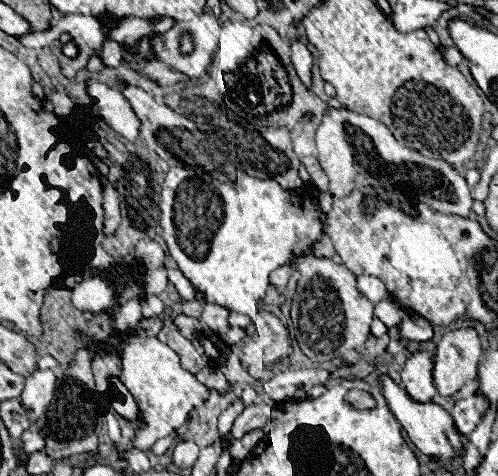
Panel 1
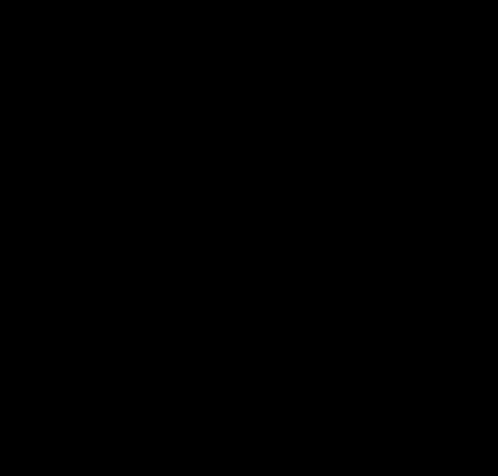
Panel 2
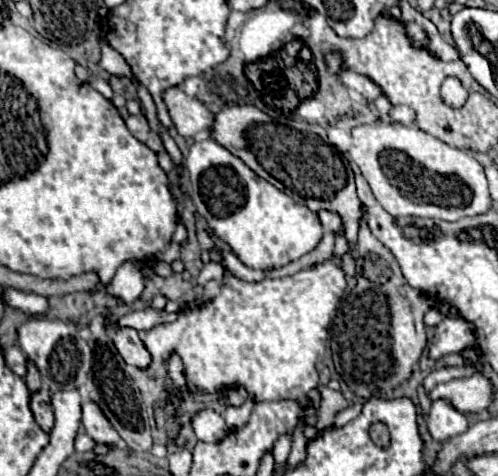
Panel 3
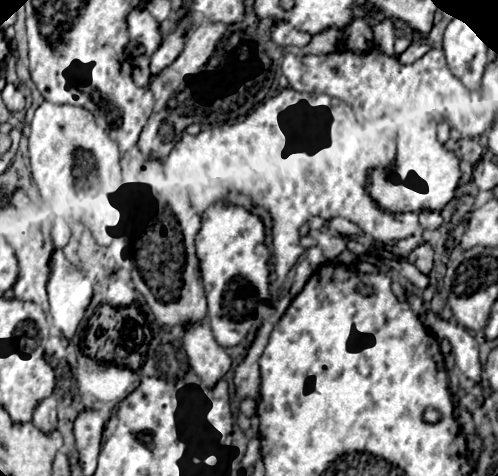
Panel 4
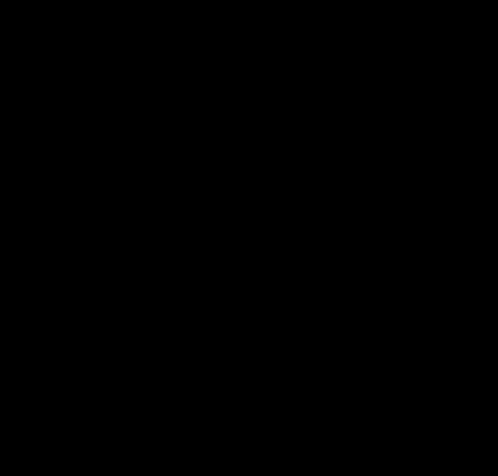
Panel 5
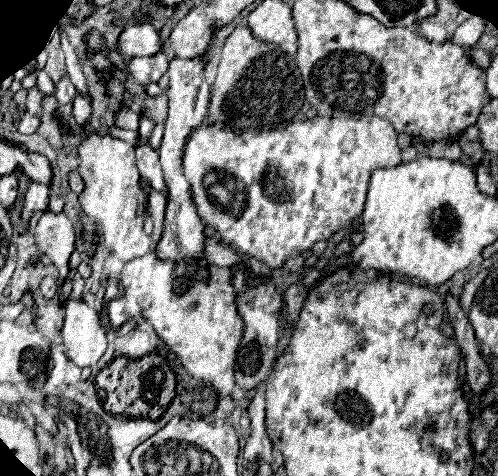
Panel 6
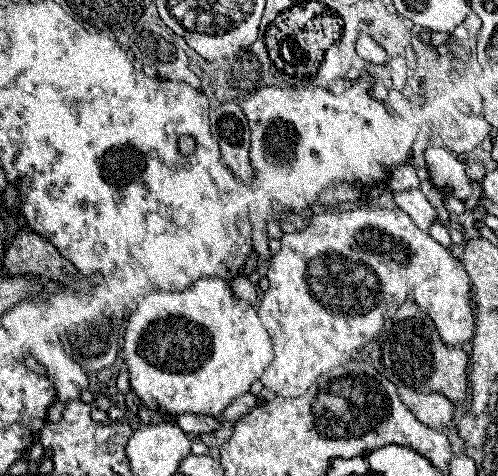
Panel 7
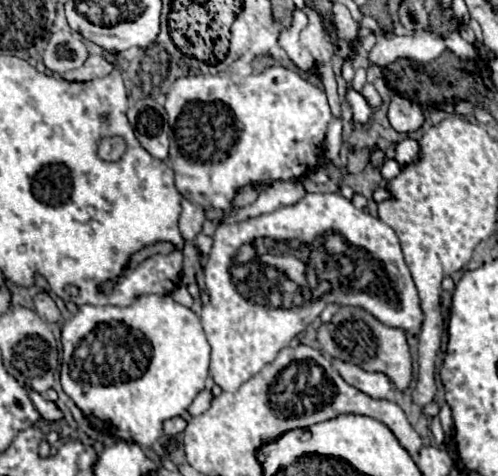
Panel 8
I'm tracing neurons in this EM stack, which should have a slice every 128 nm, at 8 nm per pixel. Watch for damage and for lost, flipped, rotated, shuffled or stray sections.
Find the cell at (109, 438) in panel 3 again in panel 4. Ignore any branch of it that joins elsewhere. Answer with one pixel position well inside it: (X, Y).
(489, 225)

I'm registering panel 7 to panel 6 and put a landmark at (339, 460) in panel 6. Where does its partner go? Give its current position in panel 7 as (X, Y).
(103, 114)

